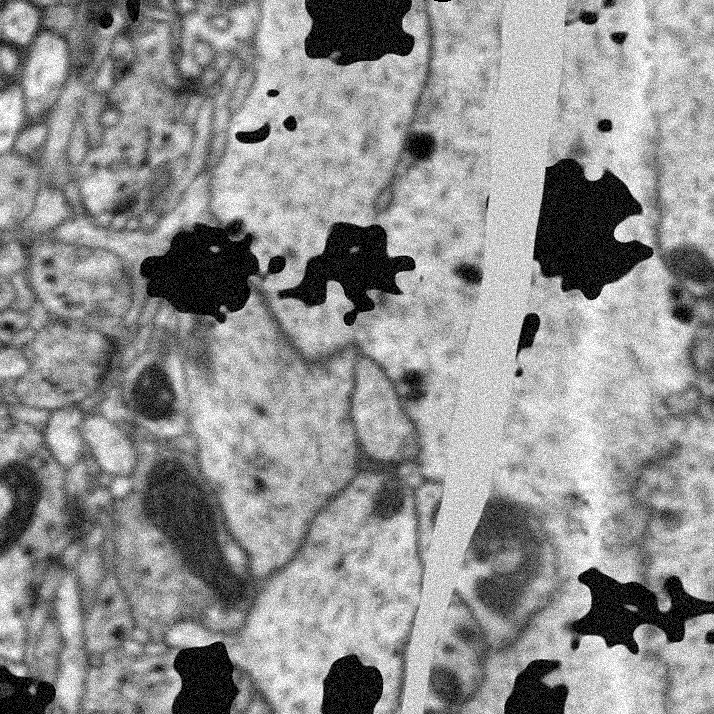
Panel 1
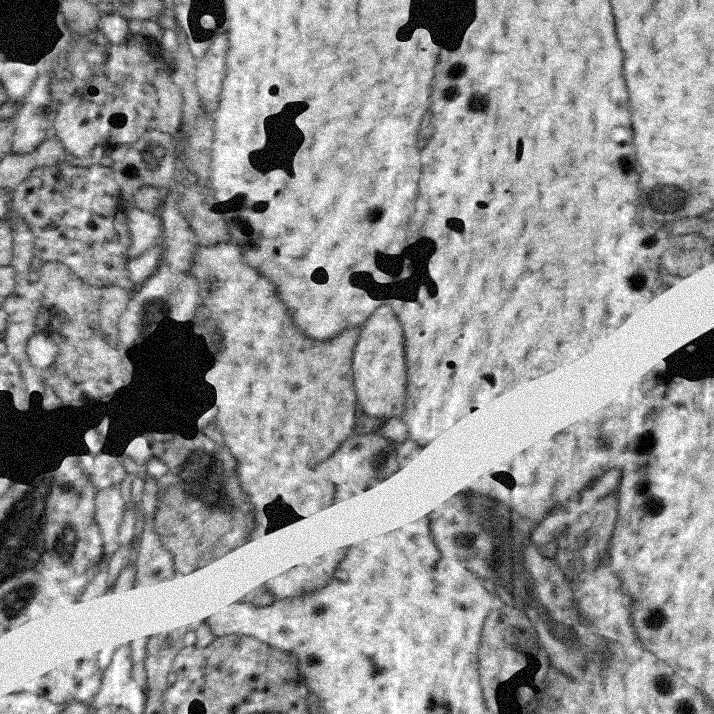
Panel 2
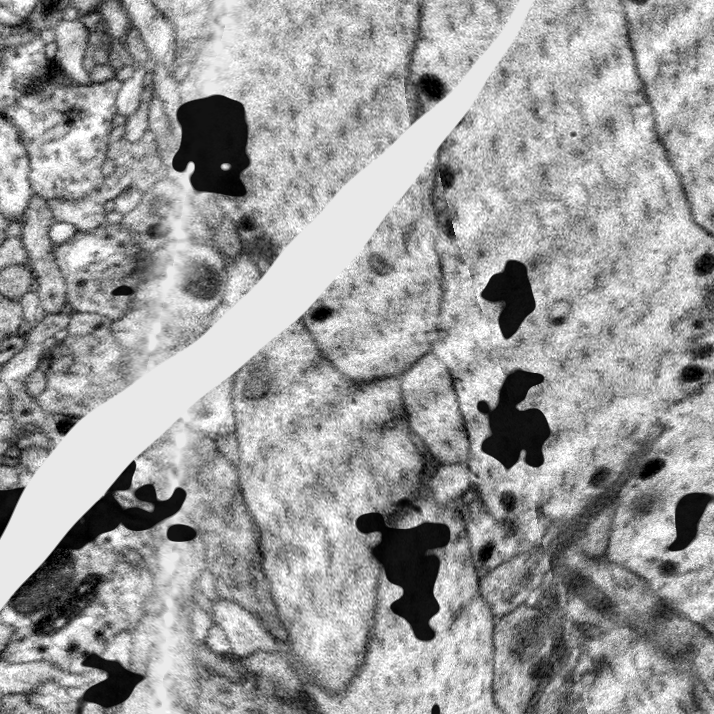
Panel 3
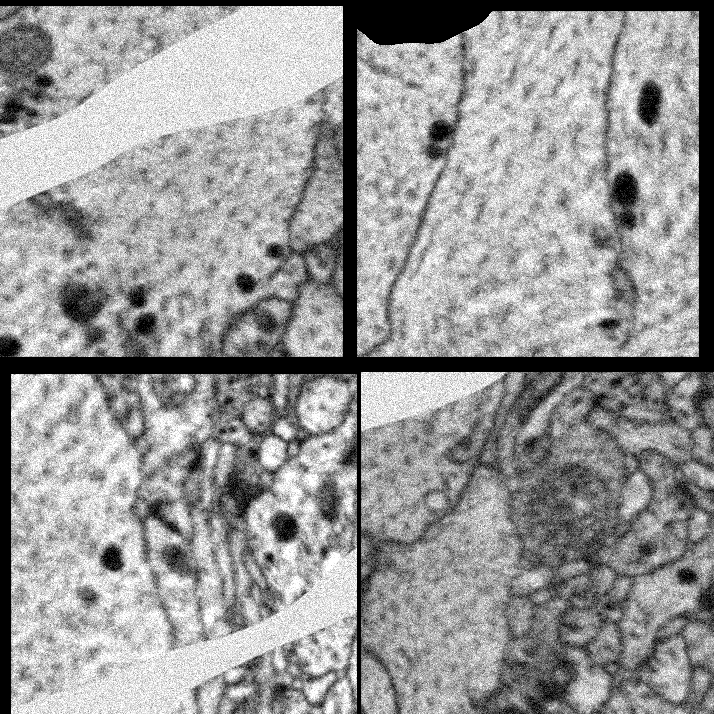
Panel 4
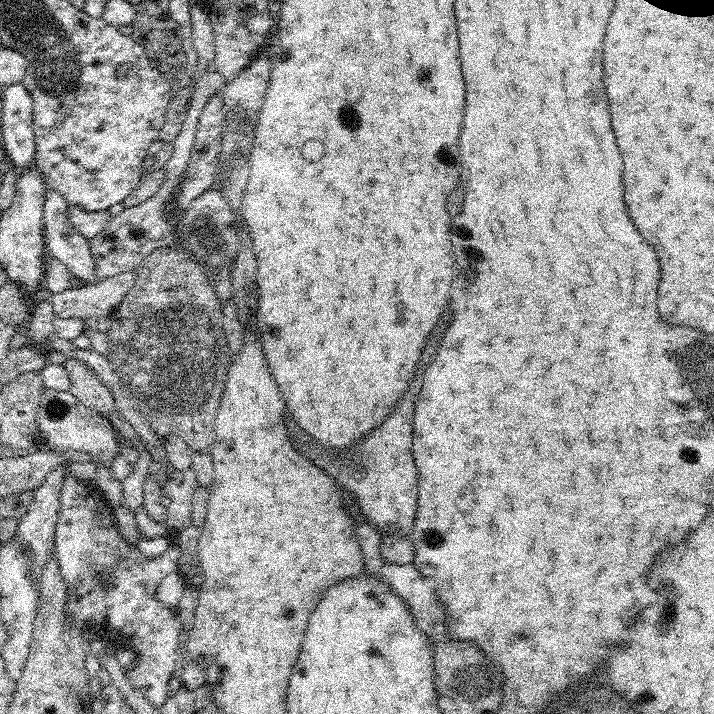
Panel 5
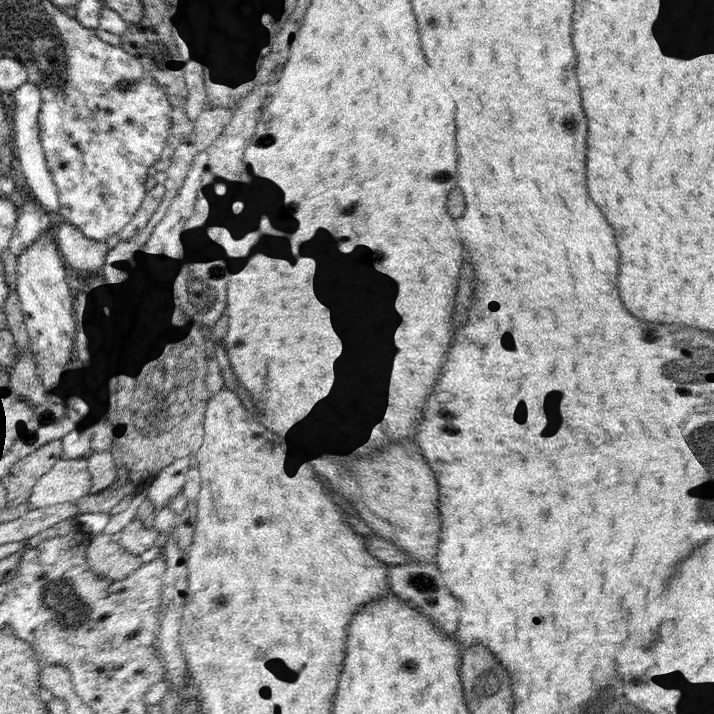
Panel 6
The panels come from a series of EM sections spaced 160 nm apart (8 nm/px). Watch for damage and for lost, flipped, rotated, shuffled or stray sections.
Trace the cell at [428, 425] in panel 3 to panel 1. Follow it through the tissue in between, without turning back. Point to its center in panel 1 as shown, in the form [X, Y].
[384, 430]

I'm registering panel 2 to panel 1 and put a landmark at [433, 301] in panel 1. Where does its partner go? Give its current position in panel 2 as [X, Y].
[465, 214]

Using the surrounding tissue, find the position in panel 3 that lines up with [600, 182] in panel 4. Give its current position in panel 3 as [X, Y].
[435, 20]

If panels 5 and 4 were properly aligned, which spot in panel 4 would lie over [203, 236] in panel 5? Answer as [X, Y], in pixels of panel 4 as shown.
[541, 395]

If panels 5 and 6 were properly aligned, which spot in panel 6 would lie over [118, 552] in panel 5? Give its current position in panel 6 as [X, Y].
[91, 579]

